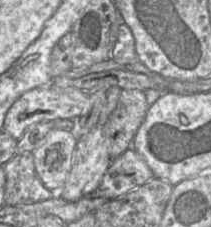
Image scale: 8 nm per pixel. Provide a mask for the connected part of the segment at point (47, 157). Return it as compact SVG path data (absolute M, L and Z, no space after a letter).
M53 128L32 151L36 175L47 189L59 191L64 186L77 143L74 131Z

